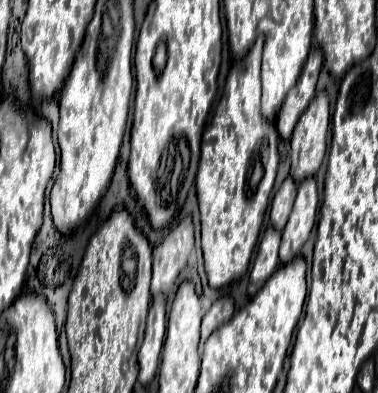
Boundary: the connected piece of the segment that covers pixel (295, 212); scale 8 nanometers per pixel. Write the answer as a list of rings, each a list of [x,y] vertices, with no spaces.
[[[312,177],[304,179],[298,185],[298,197],[292,207],[292,215],[282,231],[282,245],[280,245],[280,263],[288,263],[294,259],[306,239],[312,233],[312,227],[316,223],[316,211],[318,211],[318,191],[316,181]]]

